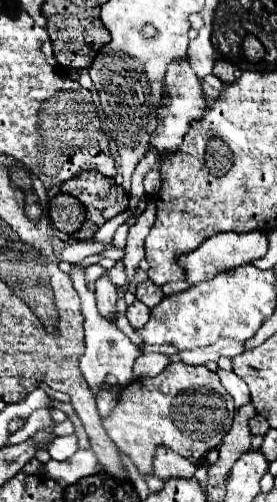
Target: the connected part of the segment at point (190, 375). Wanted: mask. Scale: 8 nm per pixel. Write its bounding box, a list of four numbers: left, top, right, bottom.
[102,364,236,476]

